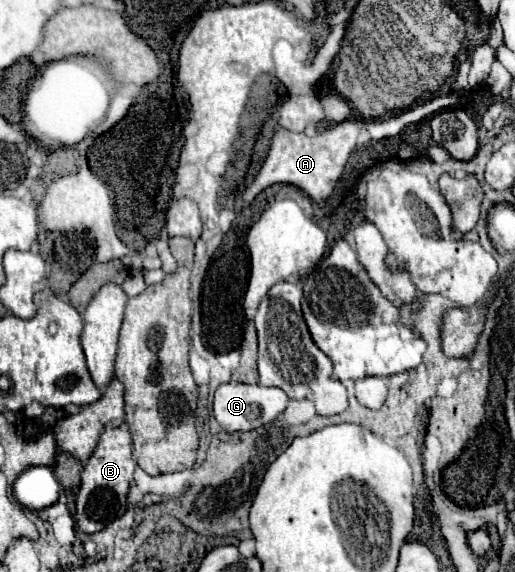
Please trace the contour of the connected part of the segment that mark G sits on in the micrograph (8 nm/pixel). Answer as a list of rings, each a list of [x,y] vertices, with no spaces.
[[[226,382],[214,392],[214,416],[218,424],[226,432],[254,430],[264,424],[274,422],[288,406],[288,396],[280,388],[266,388],[260,384],[242,384],[242,382]]]

